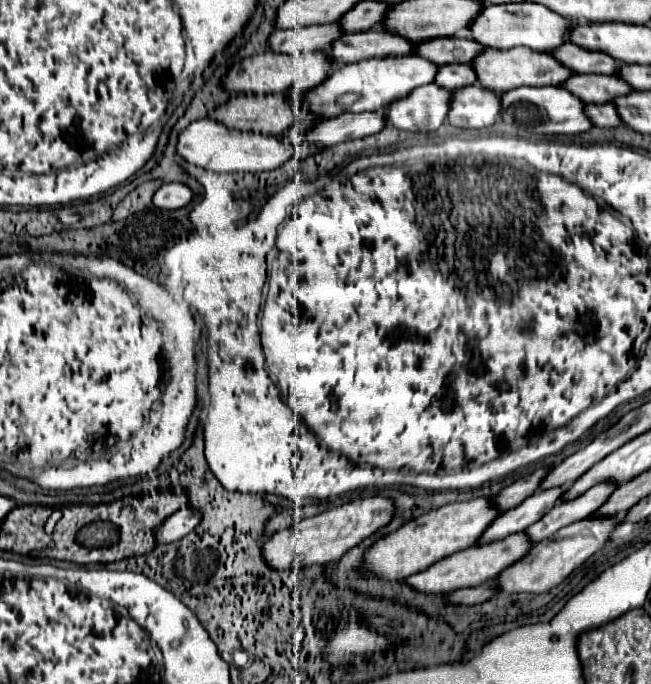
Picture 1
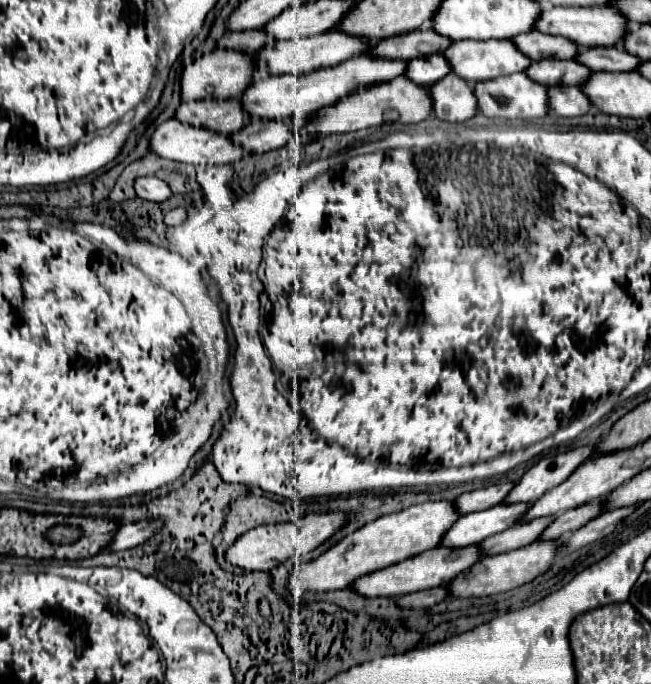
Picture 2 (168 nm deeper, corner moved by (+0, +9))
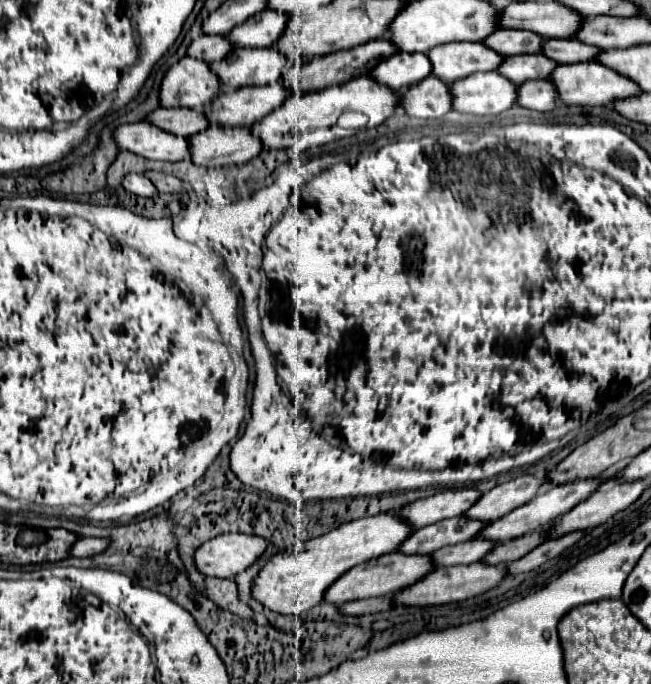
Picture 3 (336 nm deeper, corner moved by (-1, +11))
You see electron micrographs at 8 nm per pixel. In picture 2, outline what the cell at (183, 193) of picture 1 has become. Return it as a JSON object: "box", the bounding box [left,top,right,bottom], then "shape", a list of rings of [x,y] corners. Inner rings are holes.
{"box":[134,176,172,202],"shape":[[[142,176],[134,180],[134,190],[138,198],[142,200],[152,200],[152,202],[164,202],[172,196],[170,188],[166,182],[158,180],[156,176]]]}

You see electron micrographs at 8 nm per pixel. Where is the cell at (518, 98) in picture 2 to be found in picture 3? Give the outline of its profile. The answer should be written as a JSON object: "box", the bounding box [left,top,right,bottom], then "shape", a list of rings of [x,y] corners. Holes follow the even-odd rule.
{"box":[451,72,517,116],"shape":[[[477,72],[451,84],[453,110],[475,116],[495,116],[517,106],[517,84],[499,72]]]}

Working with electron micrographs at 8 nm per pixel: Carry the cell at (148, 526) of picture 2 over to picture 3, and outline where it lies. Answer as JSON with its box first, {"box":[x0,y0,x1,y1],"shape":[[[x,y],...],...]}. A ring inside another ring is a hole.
{"box":[71,538,109,558],"shape":[[[79,538],[75,546],[71,548],[71,556],[85,558],[85,556],[97,556],[109,548],[109,540],[105,538]]]}

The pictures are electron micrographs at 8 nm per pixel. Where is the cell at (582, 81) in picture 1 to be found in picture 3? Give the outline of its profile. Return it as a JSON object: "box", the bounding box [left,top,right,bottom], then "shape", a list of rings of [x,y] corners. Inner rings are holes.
{"box":[499,54,557,84],"shape":[[[521,54],[505,58],[499,72],[515,84],[523,84],[525,80],[549,80],[555,68],[557,62],[541,54]]]}

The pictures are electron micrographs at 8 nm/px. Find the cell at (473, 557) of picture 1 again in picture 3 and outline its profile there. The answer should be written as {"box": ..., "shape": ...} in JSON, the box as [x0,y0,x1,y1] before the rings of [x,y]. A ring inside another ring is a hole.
{"box":[325,552,435,604],"shape":[[[393,552],[389,556],[381,556],[375,560],[369,560],[365,564],[359,564],[351,568],[351,572],[345,572],[337,584],[333,584],[325,592],[325,602],[329,604],[345,604],[351,600],[363,600],[373,596],[389,596],[397,594],[407,586],[413,586],[417,580],[429,576],[429,572],[435,570],[433,564],[429,564],[429,556],[405,556],[403,552]]]}

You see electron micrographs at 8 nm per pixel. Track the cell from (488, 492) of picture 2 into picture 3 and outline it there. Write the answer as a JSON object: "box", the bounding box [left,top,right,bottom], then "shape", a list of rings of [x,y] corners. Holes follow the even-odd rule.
{"box":[397,488,481,528],"shape":[[[473,488],[445,490],[423,500],[415,500],[413,504],[399,508],[397,514],[403,516],[409,524],[413,524],[413,528],[423,528],[439,520],[465,514],[479,498],[481,498],[481,492]]]}

